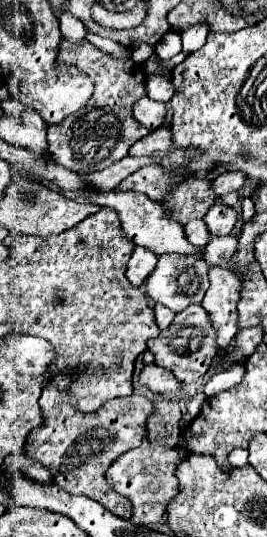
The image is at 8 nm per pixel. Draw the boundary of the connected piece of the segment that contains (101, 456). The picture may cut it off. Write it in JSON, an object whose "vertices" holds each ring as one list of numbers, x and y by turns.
{"vertices":[[58,374,42,392,40,406,44,414,44,424,34,428,28,434,26,454,44,466,52,468,52,480,68,490,70,494,82,494,96,502,102,502,106,510,118,514,120,518,130,520,132,506,128,498,122,498,106,480,106,470,130,448,138,448,142,440,148,436,146,422,148,416,154,412,154,402,144,396,126,396,112,402,106,402,100,410,92,414,78,412,70,406,68,394,68,380,74,374]]}

